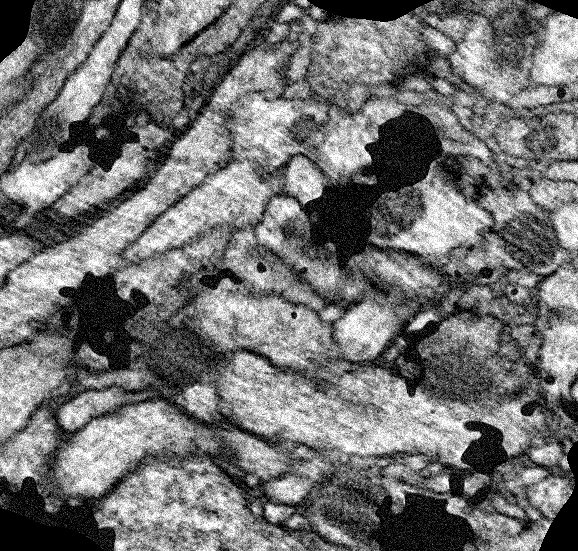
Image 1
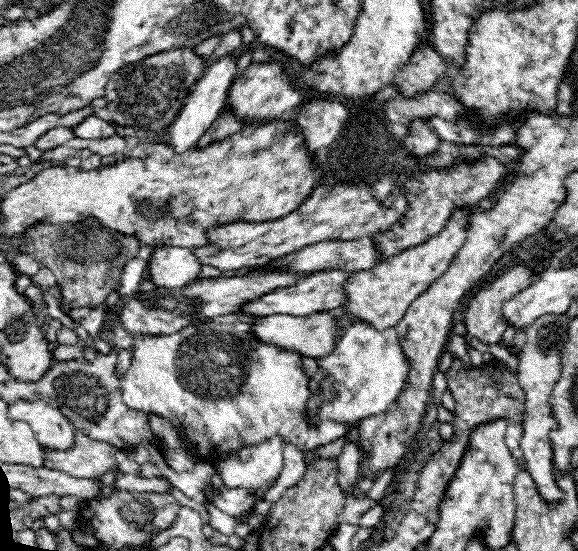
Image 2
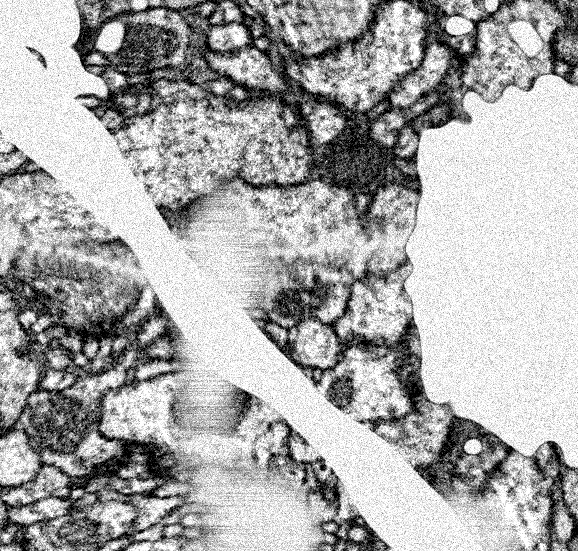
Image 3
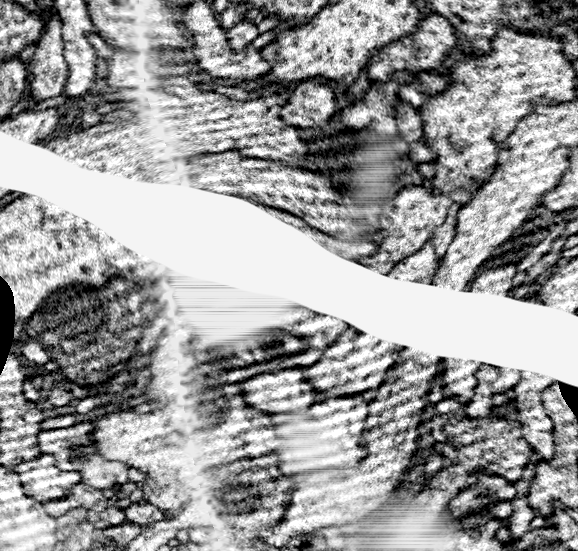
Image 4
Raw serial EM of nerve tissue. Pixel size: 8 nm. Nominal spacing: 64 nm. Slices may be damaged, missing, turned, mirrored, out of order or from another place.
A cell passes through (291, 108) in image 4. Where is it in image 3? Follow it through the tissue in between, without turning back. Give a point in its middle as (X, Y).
(325, 122)

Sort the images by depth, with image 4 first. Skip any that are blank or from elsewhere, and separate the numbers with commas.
4, 3, 1, 2

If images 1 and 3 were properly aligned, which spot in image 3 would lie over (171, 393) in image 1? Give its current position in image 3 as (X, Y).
(356, 119)

